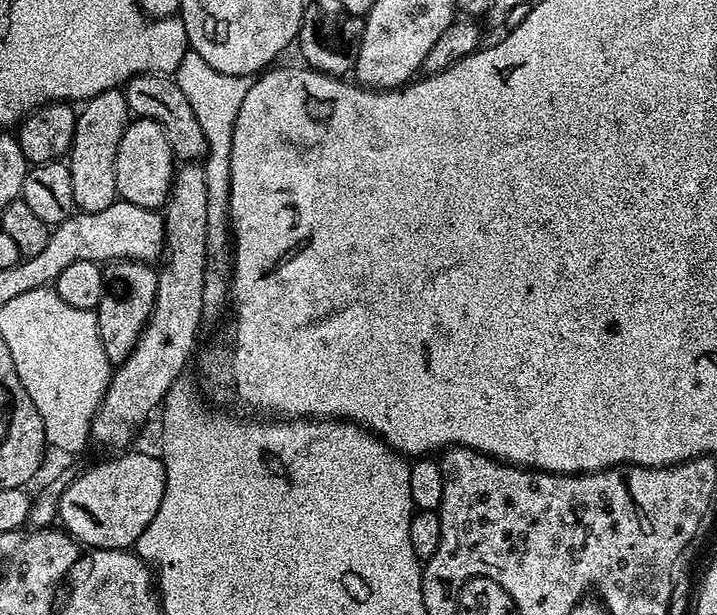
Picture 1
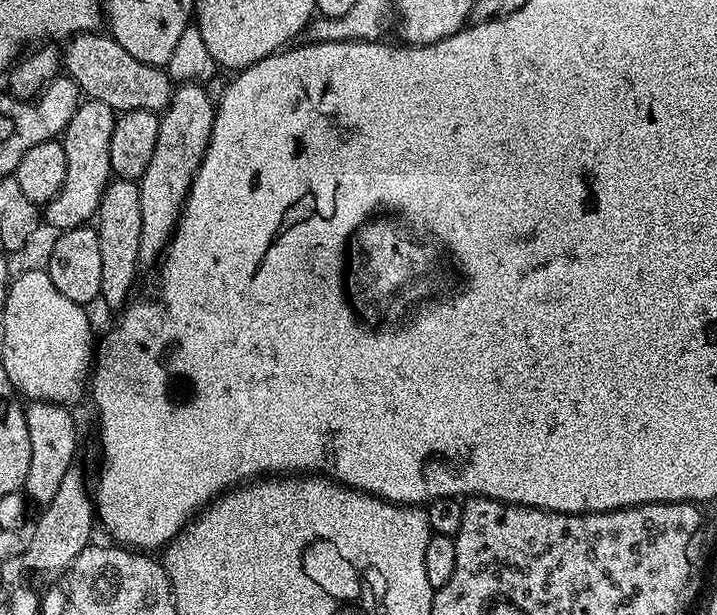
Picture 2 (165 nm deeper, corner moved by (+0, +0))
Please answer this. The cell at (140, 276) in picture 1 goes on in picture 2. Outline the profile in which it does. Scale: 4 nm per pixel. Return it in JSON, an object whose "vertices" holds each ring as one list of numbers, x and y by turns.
{"vertices":[[113,178,102,194,98,221,95,225,98,246,102,249,102,290,100,300,108,308,120,310,129,303,136,284,136,268,141,267,138,258,138,242,142,242,142,202,140,186,134,180]]}

